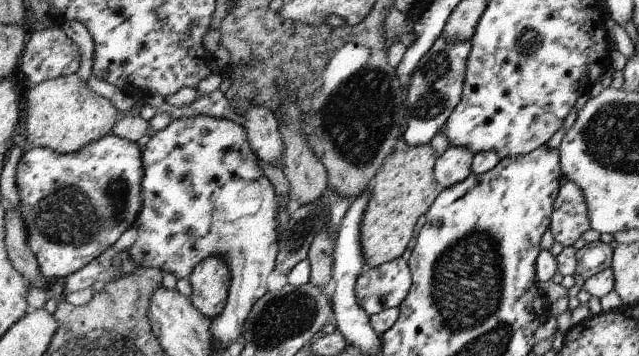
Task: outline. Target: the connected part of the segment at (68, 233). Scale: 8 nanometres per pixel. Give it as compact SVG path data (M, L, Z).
M114 133L72 154L62 154L51 148L33 148L24 153L17 174L20 203L29 228L30 246L36 251L45 279L68 279L112 249L139 215L143 170L137 142Z

